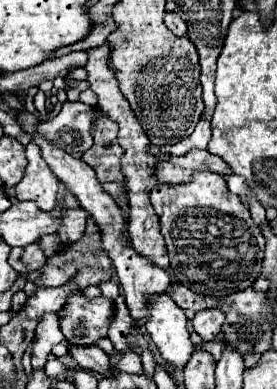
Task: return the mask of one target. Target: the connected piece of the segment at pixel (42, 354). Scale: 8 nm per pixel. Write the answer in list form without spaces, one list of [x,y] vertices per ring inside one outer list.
[[[47,314],[43,318],[43,322],[37,328],[37,336],[35,336],[35,348],[33,348],[31,365],[32,368],[39,369],[45,366],[47,356],[51,354],[51,348],[59,342],[63,342],[63,334],[59,328],[59,318],[57,314]]]

